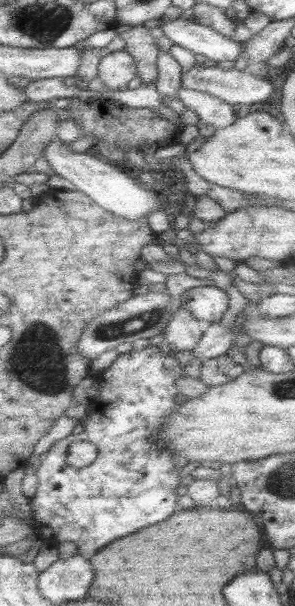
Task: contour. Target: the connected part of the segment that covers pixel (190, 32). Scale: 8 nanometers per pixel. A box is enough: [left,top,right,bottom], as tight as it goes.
[159,18,244,63]

